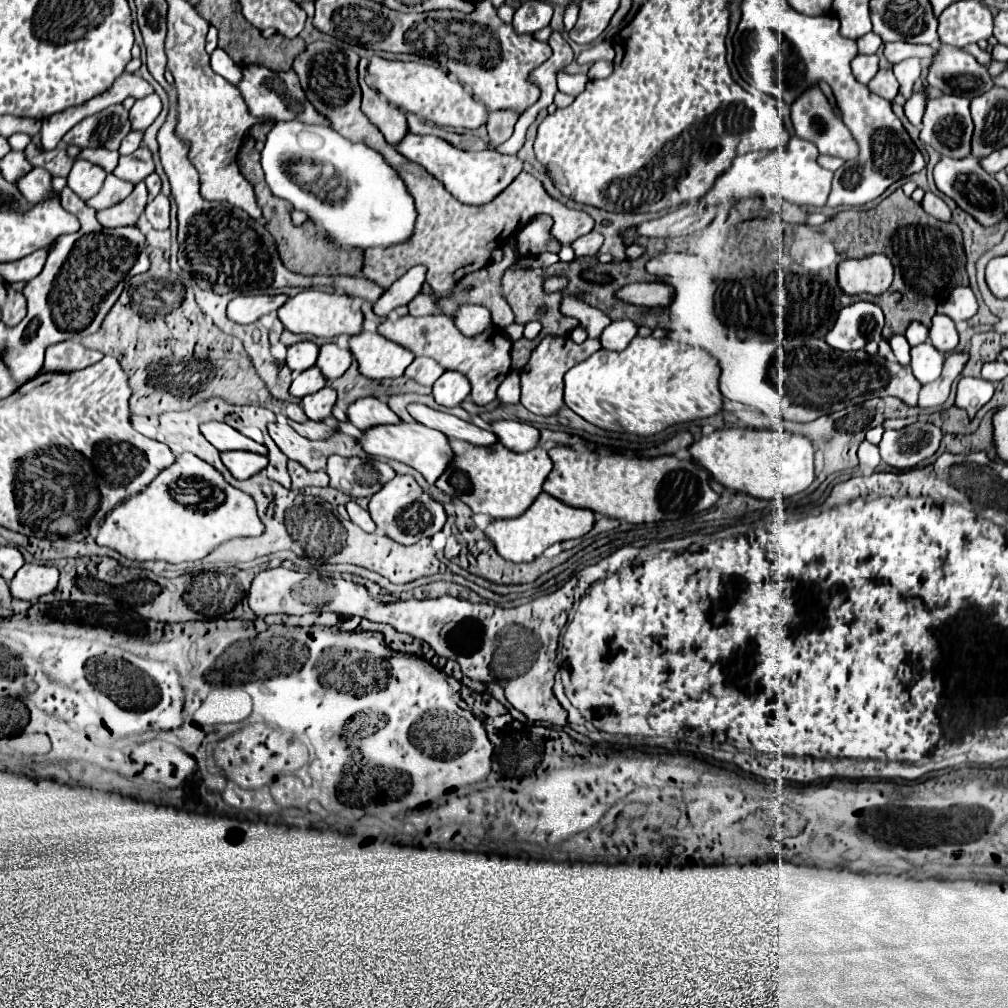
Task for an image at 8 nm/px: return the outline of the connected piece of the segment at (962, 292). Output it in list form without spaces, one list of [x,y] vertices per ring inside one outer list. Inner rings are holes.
[[[970,286],[954,288],[950,298],[942,306],[938,306],[938,314],[946,314],[954,322],[970,320],[972,316],[976,316],[978,314],[978,300],[976,300],[972,288]]]

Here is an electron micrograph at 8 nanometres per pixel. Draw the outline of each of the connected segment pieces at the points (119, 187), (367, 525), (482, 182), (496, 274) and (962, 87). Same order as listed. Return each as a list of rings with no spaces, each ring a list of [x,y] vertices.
[[[108,174],[106,180],[104,180],[102,190],[94,198],[86,200],[86,204],[92,206],[94,210],[102,210],[102,208],[114,206],[114,204],[122,202],[132,192],[132,188],[134,188],[132,182],[126,182],[126,180],[116,178],[114,174]]]
[[[350,500],[348,504],[346,504],[346,510],[348,510],[348,516],[350,516],[350,520],[354,522],[354,524],[358,524],[364,532],[374,532],[376,530],[376,524],[374,524],[374,520],[370,518],[370,514],[368,514],[368,510],[364,510],[364,508],[360,508],[354,500]]]
[[[408,134],[396,150],[404,154],[408,160],[424,166],[434,178],[438,178],[446,190],[464,204],[486,204],[492,198],[496,198],[520,172],[522,172],[522,160],[518,156],[498,154],[498,150],[480,150],[480,152],[468,152],[460,150],[446,140],[438,136],[418,136]]]
[[[506,254],[502,262],[488,264],[474,274],[466,274],[466,278],[456,282],[454,290],[446,298],[438,300],[438,308],[444,314],[454,316],[458,312],[458,306],[478,304],[490,310],[496,328],[506,328],[514,324],[514,312],[510,310],[508,302],[502,298],[500,290],[502,274],[510,266],[510,262],[512,258]]]
[[[940,44],[926,70],[926,82],[944,94],[974,98],[994,86],[992,76],[962,48]]]

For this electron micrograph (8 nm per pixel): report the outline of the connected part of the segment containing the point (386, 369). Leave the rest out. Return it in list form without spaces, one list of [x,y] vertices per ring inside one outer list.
[[[362,332],[350,338],[350,350],[360,364],[360,372],[366,378],[398,378],[414,362],[414,354],[404,346],[386,340],[380,334]]]

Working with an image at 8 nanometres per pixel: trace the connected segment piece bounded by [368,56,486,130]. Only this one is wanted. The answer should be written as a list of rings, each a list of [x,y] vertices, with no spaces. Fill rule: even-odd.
[[[372,56],[368,72],[376,78],[376,88],[398,108],[416,112],[422,120],[428,120],[436,126],[468,128],[474,130],[486,122],[486,108],[482,102],[474,102],[472,94],[464,92],[458,82],[452,82],[448,74],[440,68],[426,66],[420,62],[394,62]]]

